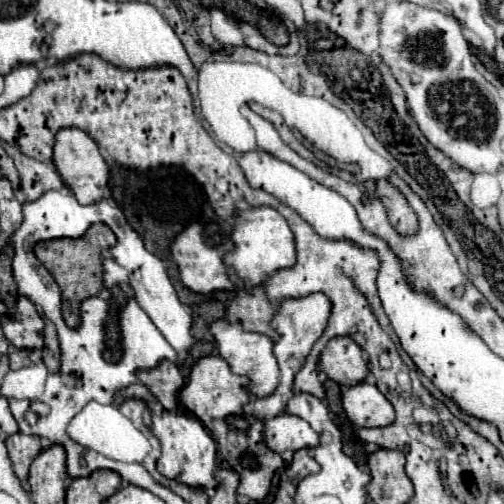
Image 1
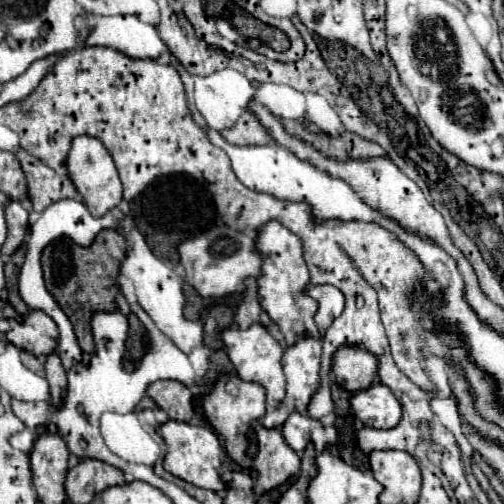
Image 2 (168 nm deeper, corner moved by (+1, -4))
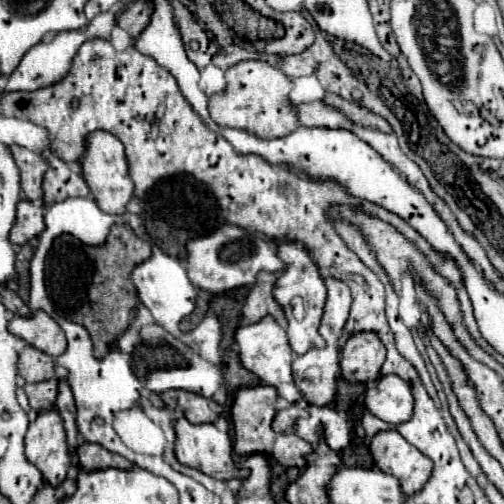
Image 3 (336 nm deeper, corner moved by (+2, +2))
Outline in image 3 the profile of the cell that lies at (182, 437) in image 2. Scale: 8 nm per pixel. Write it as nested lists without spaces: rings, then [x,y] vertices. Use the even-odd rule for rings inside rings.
[[[178,419],[176,421],[176,457],[182,465],[200,469],[202,473],[220,479],[220,481],[228,481],[228,479],[244,479],[240,477],[240,471],[234,465],[232,459],[232,439],[228,433],[218,431],[212,423],[202,423],[202,425],[192,425],[186,419]]]

